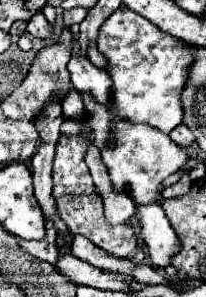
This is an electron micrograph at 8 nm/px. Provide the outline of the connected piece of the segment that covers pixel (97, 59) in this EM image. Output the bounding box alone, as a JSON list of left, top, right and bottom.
[88,41,107,68]

